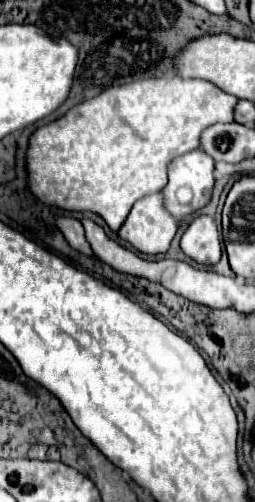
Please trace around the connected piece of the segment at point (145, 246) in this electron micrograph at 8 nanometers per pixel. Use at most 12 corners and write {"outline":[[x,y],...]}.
{"outline":[[177,75],[109,87],[39,127],[27,187],[165,253],[167,163],[231,121]]}

